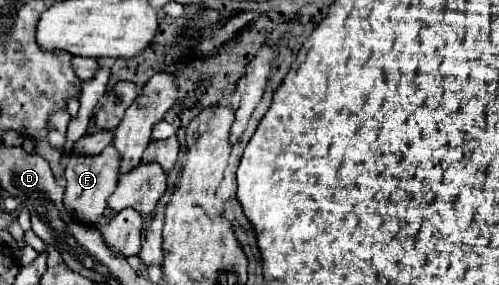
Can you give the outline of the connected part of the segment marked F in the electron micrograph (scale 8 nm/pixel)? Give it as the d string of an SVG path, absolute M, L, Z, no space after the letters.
M109 144L99 156L69 158L69 164L65 168L65 178L67 178L65 206L69 206L79 220L85 220L87 224L97 224L107 206L107 198L111 196L117 184L119 166L121 166L121 156L113 144Z

